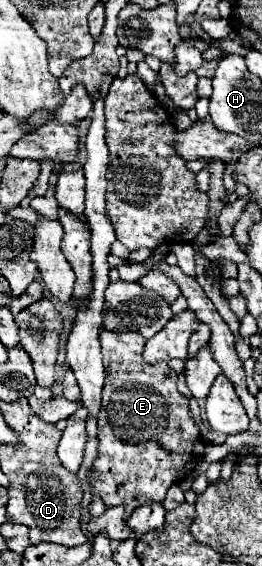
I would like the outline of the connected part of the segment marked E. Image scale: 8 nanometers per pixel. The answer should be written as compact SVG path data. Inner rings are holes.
M101 333L101 351L107 379L103 387L101 411L97 415L99 459L95 461L93 493L99 495L107 507L123 505L127 513L125 519L135 507L147 501L163 501L167 489L173 483L179 483L199 465L205 449L199 427L189 415L187 399L177 391L177 373L165 361L155 361L155 365L147 365L147 361L143 361L143 347L145 339L139 333Z

